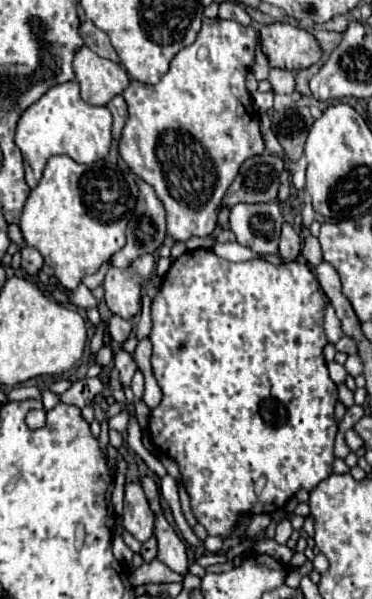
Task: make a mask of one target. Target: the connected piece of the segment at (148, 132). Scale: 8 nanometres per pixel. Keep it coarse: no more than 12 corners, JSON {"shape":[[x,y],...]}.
{"shape":[[203,19],[155,85],[123,91],[119,157],[173,241],[209,237],[265,151],[257,31]]}

